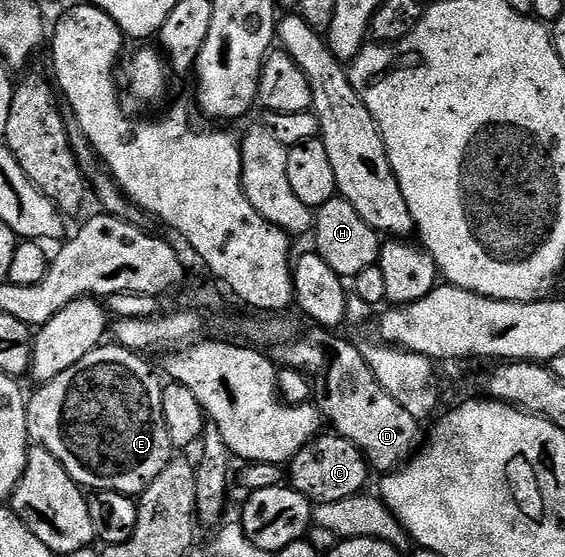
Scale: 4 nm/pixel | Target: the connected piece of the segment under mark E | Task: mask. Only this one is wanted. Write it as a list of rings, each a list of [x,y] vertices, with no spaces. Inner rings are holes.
[[[102,344],[96,350],[92,350],[87,356],[83,356],[83,360],[79,360],[79,364],[75,364],[71,368],[67,368],[67,372],[55,376],[55,380],[38,385],[33,398],[31,394],[31,397],[28,399],[25,411],[27,412],[27,428],[29,429],[30,439],[47,452],[51,452],[51,456],[55,456],[55,460],[59,460],[59,464],[63,464],[63,468],[67,468],[67,472],[75,479],[78,486],[86,491],[110,490],[120,494],[140,496],[153,483],[155,476],[159,476],[163,472],[163,468],[167,468],[167,464],[173,461],[175,457],[175,447],[171,436],[167,432],[167,420],[163,420],[162,379],[157,379],[156,372],[141,358],[144,357],[140,353],[125,350],[119,345]]]

